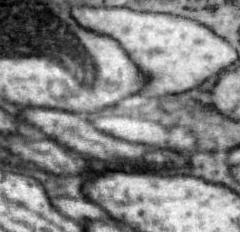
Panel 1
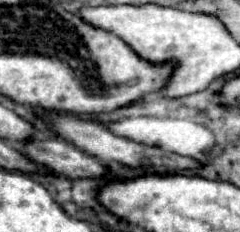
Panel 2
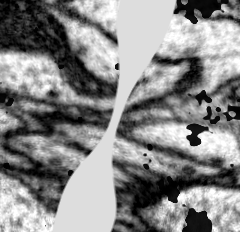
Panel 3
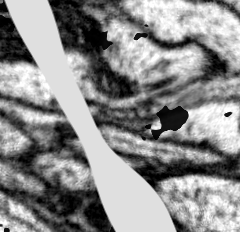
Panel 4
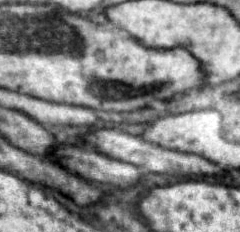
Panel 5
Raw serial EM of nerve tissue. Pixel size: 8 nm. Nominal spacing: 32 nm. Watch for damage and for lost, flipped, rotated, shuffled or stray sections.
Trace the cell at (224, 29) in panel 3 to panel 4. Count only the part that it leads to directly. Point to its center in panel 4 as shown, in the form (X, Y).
(228, 38)

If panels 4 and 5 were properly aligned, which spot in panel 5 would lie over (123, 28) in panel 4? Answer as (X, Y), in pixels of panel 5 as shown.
(107, 37)

